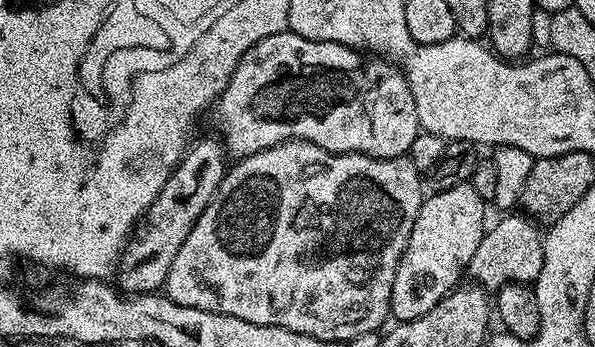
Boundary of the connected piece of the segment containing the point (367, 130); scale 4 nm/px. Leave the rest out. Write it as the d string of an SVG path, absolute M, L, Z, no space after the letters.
M289 29L264 37L234 67L228 85L218 98L221 142L231 156L255 155L290 139L307 139L337 155L371 155L373 159L395 159L409 152L419 133L416 101L402 68L385 57L363 53L359 48L332 41L308 41Z

